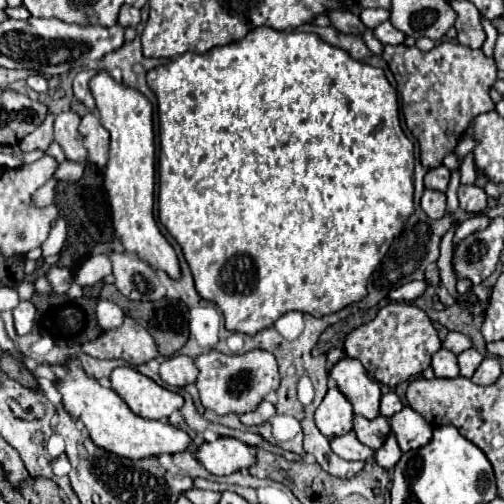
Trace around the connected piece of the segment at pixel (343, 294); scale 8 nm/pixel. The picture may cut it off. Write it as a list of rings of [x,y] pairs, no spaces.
[[[257,27],[251,29],[241,41],[213,47],[203,55],[187,51],[171,63],[151,69],[147,73],[147,85],[157,95],[159,113],[159,222],[165,225],[169,235],[175,237],[175,241],[181,245],[199,297],[215,303],[221,309],[225,317],[225,329],[255,335],[261,329],[271,327],[287,311],[301,311],[313,317],[323,317],[341,311],[343,307],[365,297],[371,273],[381,263],[389,251],[391,241],[397,237],[397,233],[401,233],[405,221],[415,210],[414,145],[401,129],[397,93],[387,81],[383,69],[353,59],[347,51],[325,43],[315,33],[283,33],[271,27]]]

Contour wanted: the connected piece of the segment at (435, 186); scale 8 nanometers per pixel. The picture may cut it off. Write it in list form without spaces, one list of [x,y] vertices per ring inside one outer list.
[[[441,165],[437,169],[431,169],[425,175],[425,189],[433,189],[433,191],[445,193],[447,185],[449,185],[449,177],[451,177],[451,171],[445,165]]]

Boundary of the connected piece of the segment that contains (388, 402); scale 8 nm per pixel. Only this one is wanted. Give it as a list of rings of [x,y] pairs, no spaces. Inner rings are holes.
[[[393,391],[381,397],[381,415],[383,415],[383,417],[393,417],[393,415],[395,415],[397,411],[401,411],[401,409],[403,409],[403,405],[401,405],[399,397],[397,397]]]

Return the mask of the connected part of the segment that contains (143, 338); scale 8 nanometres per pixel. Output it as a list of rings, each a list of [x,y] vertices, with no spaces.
[[[125,317],[121,327],[105,331],[95,341],[85,343],[81,351],[97,359],[123,359],[133,367],[159,357],[157,345],[149,331],[131,317]]]

